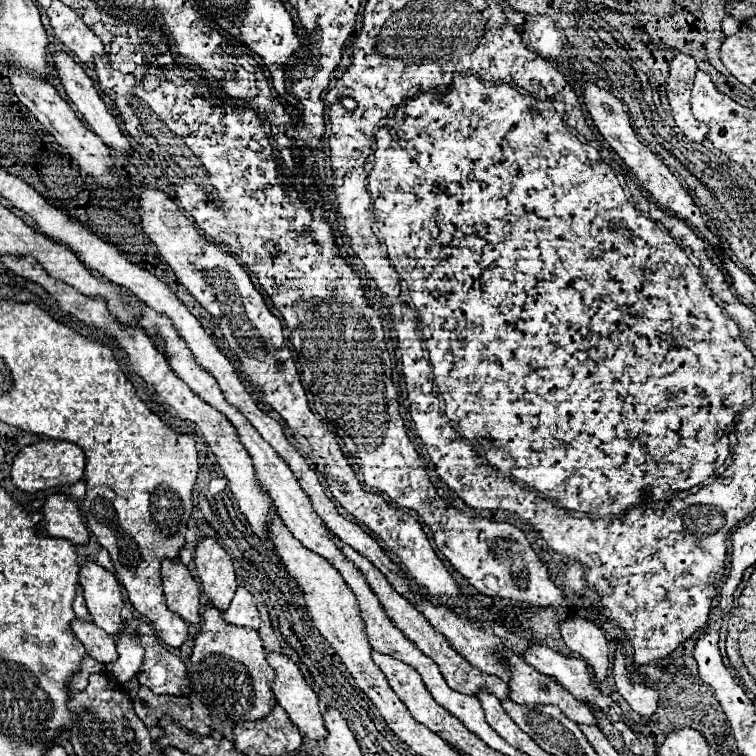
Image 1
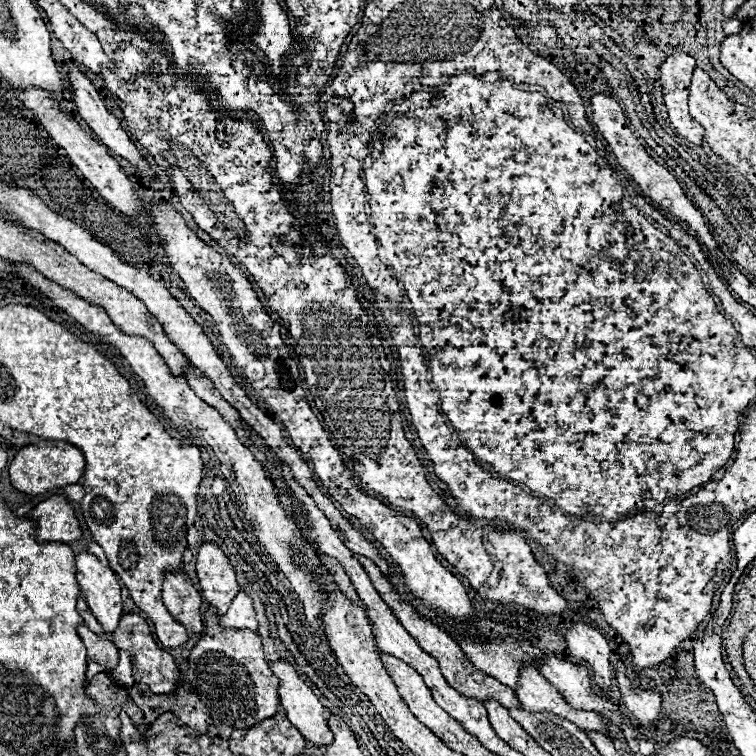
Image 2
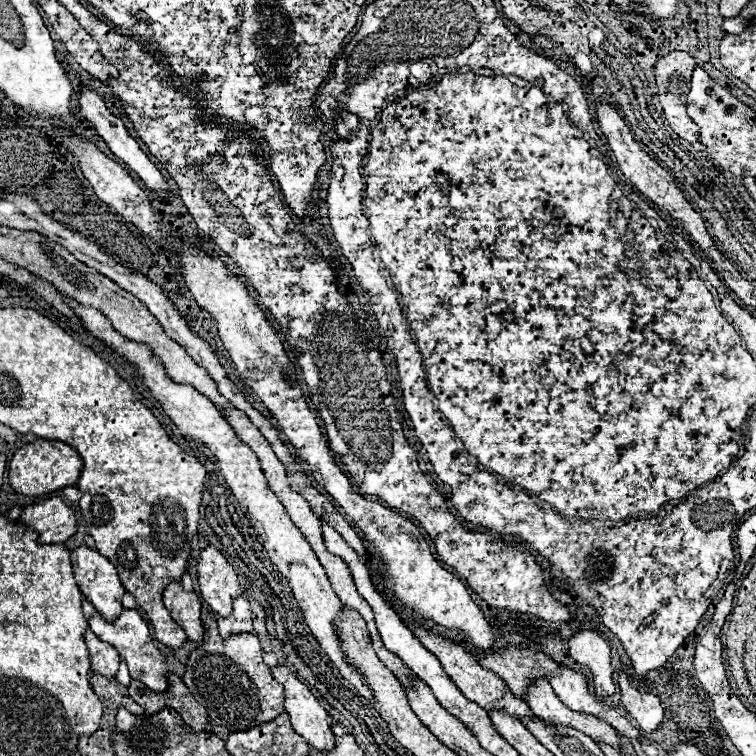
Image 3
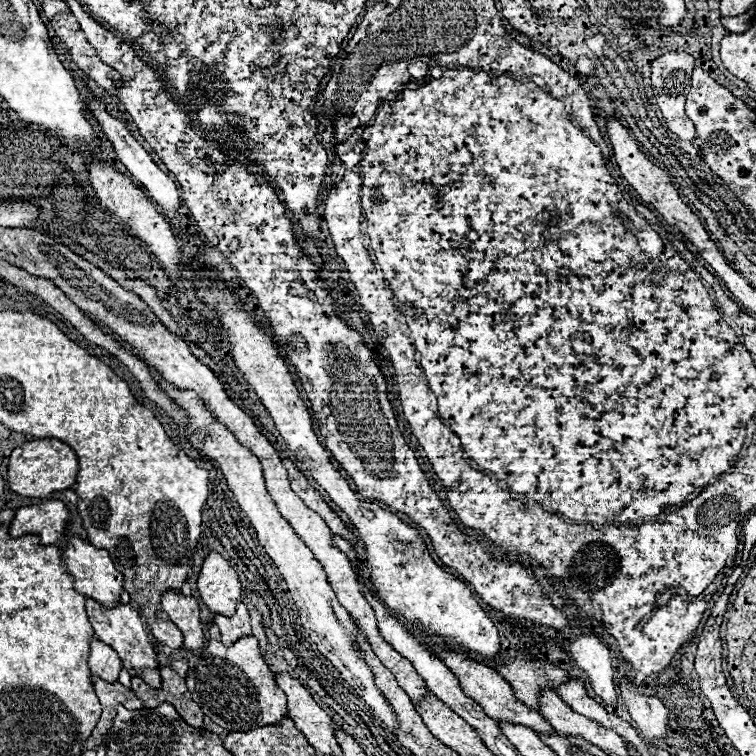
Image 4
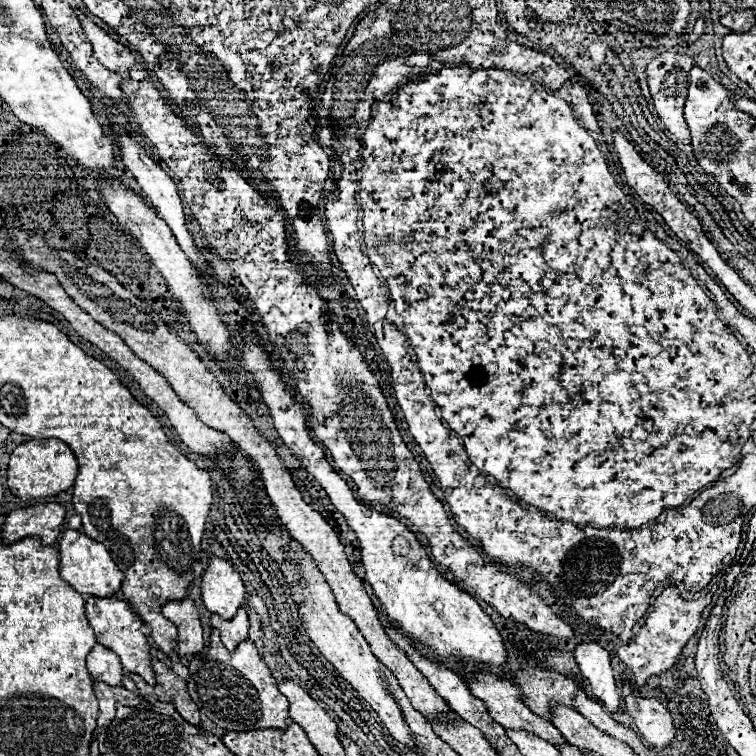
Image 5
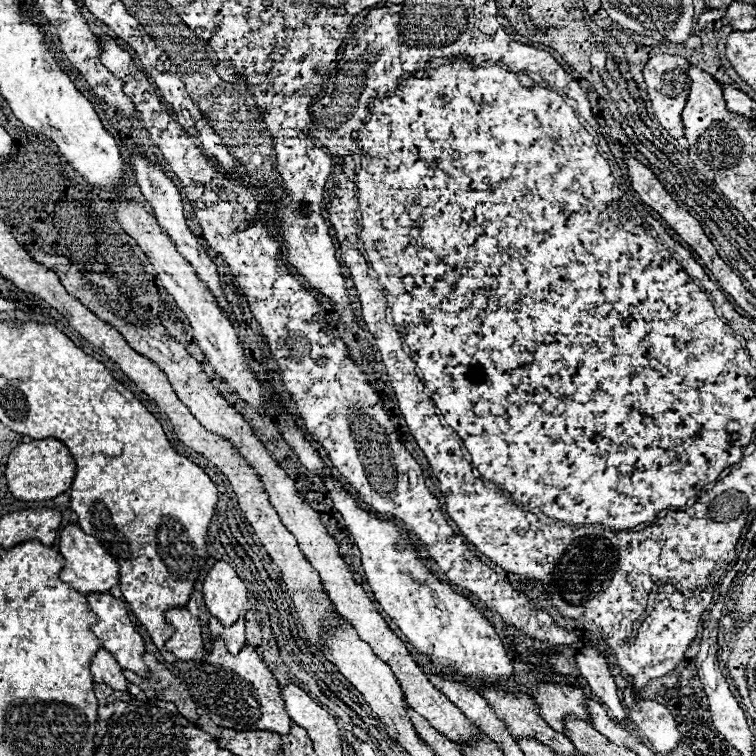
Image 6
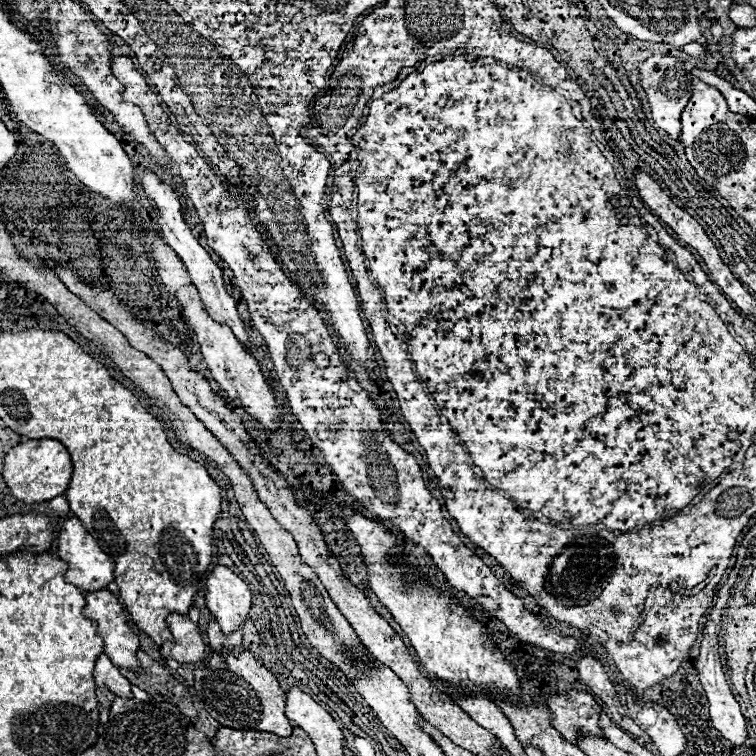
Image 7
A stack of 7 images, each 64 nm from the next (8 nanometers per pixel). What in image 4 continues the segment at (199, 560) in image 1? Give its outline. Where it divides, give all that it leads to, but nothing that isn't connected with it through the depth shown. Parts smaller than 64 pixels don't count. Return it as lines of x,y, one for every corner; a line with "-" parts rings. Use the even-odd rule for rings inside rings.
208,552
198,576
198,590
204,604
222,616
232,616
240,602
240,580
228,560

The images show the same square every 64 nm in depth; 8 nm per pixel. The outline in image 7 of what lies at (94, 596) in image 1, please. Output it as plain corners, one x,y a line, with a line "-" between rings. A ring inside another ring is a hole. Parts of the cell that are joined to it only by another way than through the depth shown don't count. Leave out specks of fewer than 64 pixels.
70,518
62,524
62,530
58,532
58,556
68,562
68,570
64,574
64,580
80,588
82,592
94,592
106,588
110,582
114,582
114,562
108,554
102,552
98,542
84,530
78,518

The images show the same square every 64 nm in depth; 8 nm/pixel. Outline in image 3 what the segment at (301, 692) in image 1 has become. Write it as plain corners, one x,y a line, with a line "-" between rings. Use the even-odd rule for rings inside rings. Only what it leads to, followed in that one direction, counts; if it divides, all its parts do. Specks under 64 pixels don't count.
274,666
272,676
284,686
284,708
290,714
294,730
318,750
334,748
334,734
330,730
328,714
310,692
286,666

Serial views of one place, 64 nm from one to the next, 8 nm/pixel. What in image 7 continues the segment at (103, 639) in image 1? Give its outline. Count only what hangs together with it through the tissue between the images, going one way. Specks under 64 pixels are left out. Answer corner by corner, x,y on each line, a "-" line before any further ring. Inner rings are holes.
102,652
96,660
96,666
94,666
94,680
96,680
96,686
104,686
108,690
112,690
116,696
120,698
132,698
132,692
130,692
130,682
120,674
120,668
114,666
110,662
110,658

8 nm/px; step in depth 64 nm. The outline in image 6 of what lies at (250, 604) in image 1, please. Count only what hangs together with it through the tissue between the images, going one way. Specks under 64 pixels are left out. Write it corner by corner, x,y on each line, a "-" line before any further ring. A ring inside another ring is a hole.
212,616
210,618
210,634
212,638
220,636
226,642
226,648
230,654
238,654
242,650
242,644
246,642
246,634
244,634
244,616
240,616
230,628
222,628
222,624
218,624
218,620

